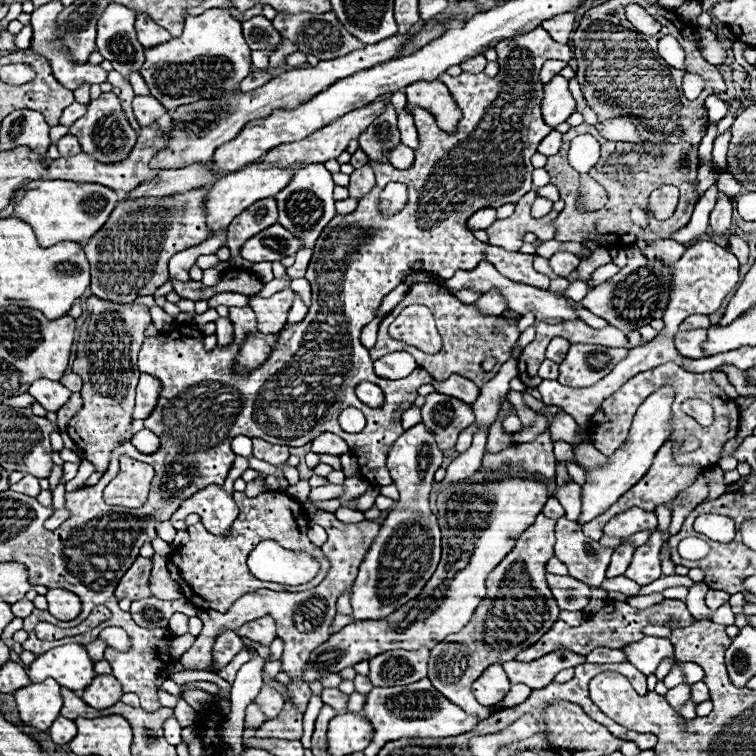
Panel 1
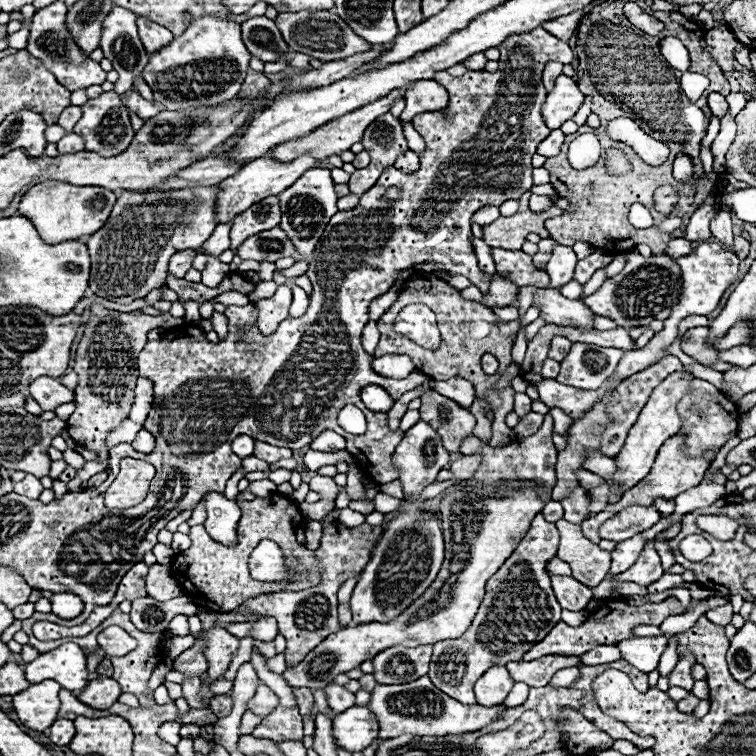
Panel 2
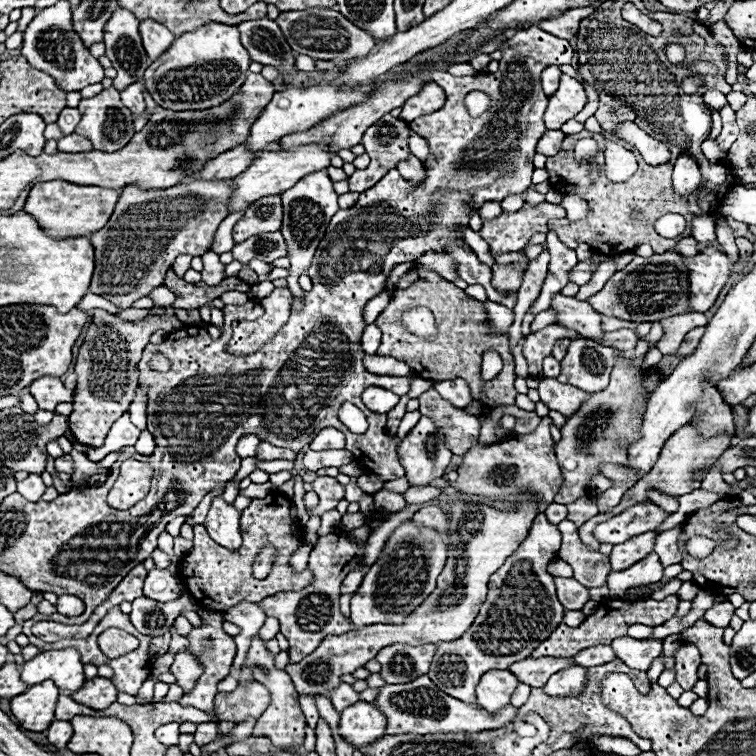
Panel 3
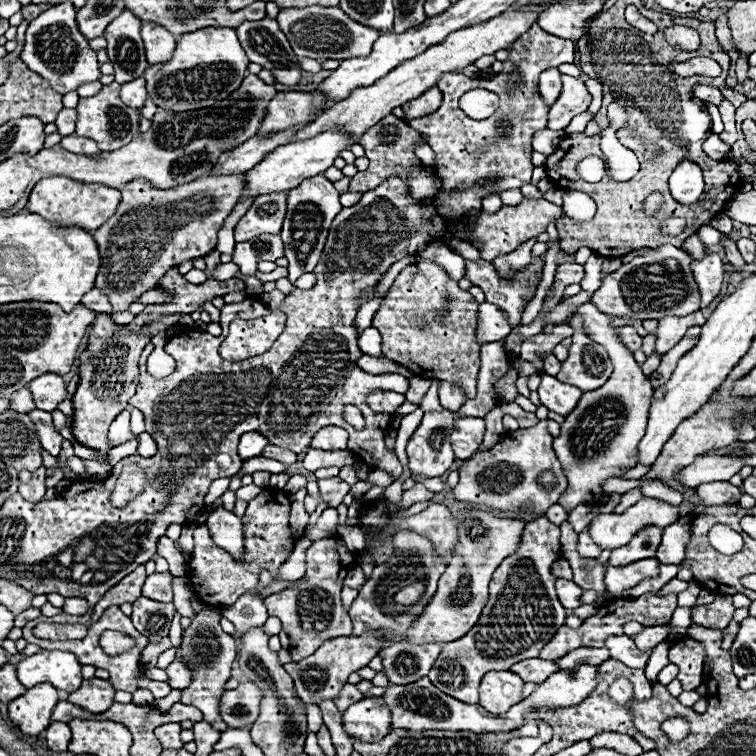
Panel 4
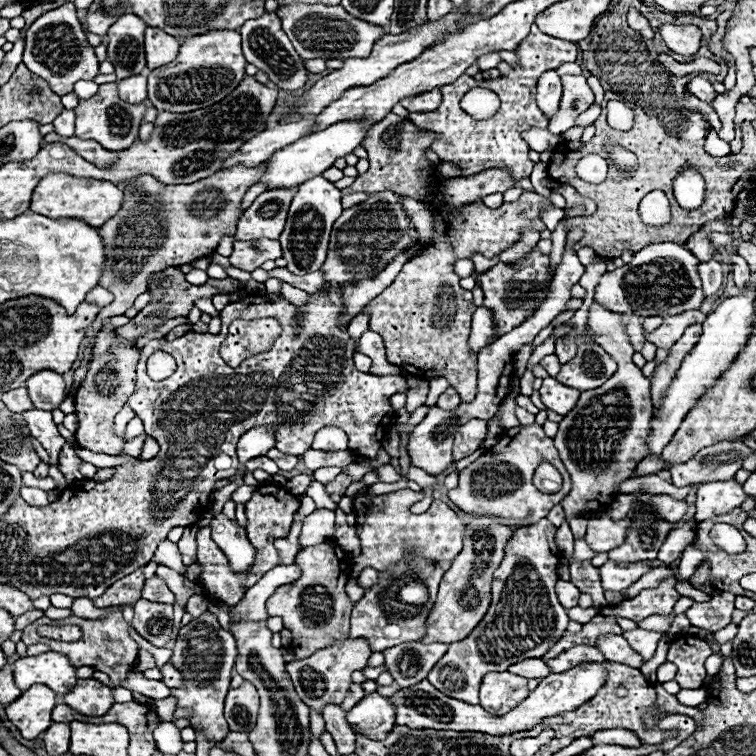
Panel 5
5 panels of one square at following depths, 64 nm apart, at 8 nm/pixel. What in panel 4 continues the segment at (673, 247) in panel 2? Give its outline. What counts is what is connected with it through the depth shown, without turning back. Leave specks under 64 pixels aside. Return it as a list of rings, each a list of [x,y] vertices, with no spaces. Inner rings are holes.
[[[694,234],[694,236],[690,236],[690,238],[686,238],[686,240],[684,240],[682,250],[684,250],[684,252],[688,252],[694,260],[702,260],[702,258],[707,255],[706,247],[698,238],[697,234]]]

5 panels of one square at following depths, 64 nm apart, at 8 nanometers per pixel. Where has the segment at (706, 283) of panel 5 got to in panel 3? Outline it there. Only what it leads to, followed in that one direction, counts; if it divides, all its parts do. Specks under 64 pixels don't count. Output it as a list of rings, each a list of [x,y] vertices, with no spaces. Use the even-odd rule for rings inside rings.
[[[702,246],[692,258],[682,258],[688,268],[690,312],[708,312],[724,284],[728,282],[736,260],[728,258],[716,246]]]

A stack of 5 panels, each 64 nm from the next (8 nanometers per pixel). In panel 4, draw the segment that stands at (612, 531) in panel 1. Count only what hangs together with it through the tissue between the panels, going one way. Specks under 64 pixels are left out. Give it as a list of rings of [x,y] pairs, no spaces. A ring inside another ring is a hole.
[[[642,498],[624,514],[598,514],[590,524],[590,536],[600,548],[624,546],[646,526],[666,528],[678,520],[680,508],[654,498]]]

